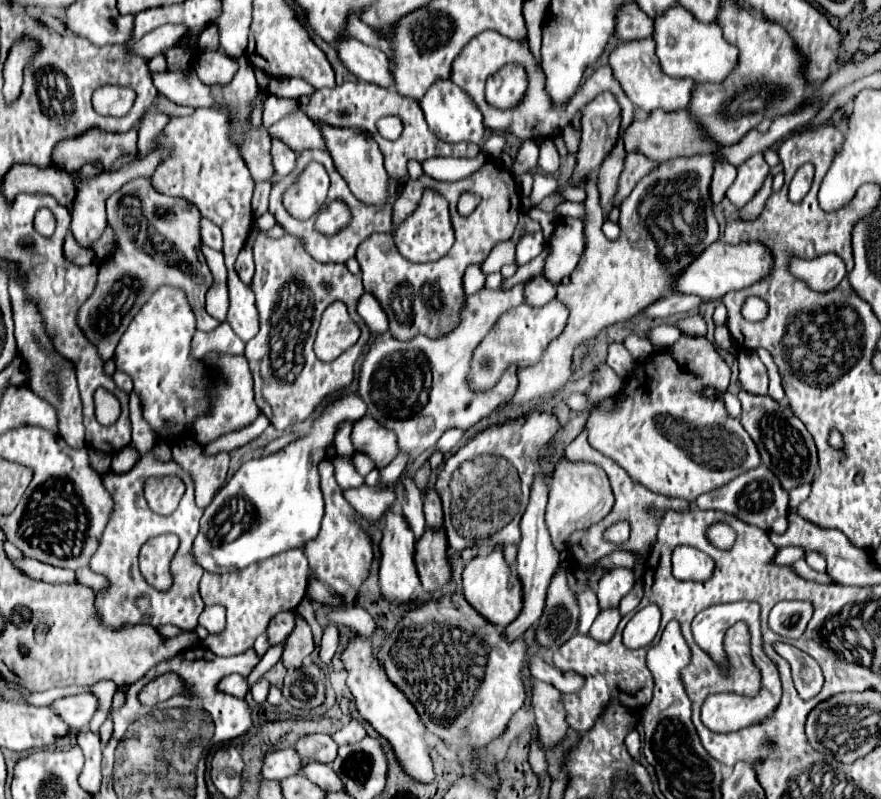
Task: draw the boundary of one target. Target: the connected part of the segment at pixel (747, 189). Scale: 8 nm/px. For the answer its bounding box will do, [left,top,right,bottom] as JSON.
[727,154,769,206]

